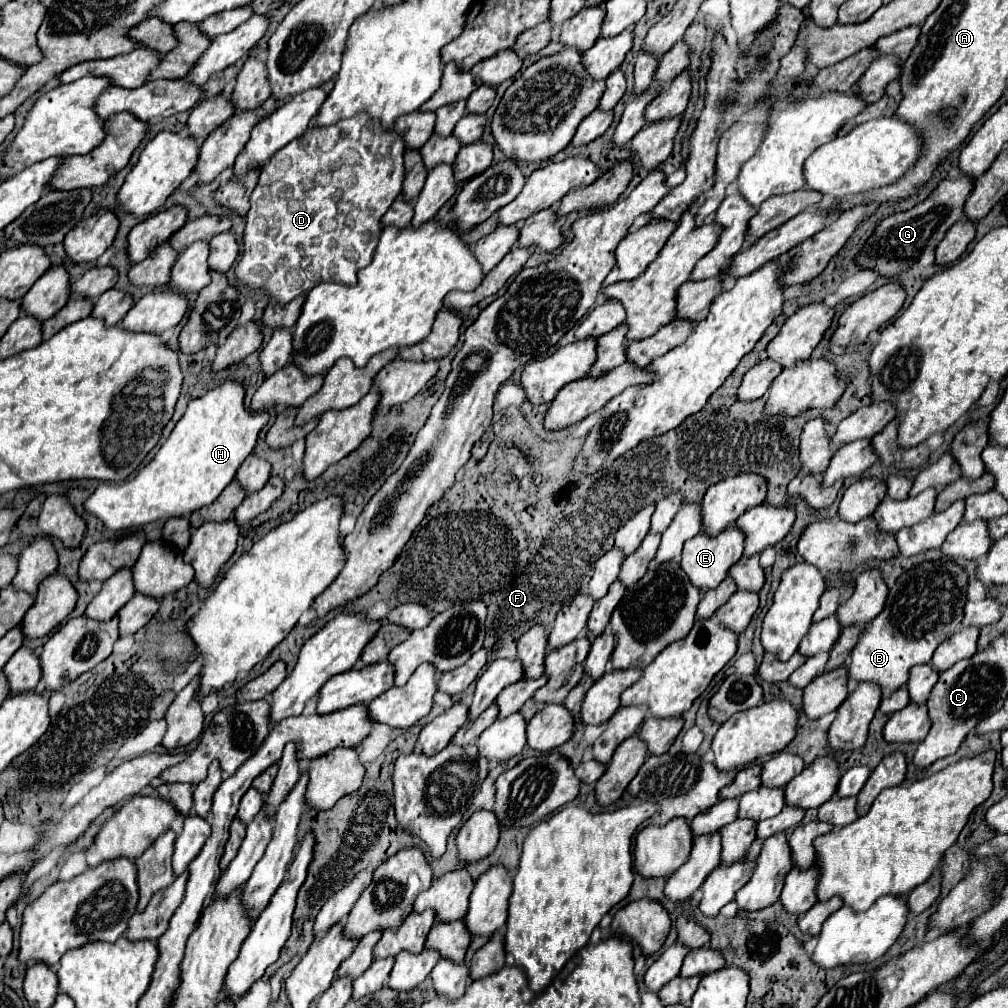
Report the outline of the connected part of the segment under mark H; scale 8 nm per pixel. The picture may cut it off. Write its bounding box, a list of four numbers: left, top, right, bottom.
[84,381,268,533]

